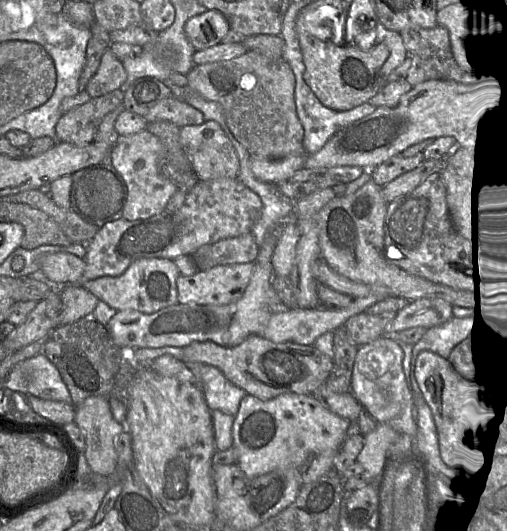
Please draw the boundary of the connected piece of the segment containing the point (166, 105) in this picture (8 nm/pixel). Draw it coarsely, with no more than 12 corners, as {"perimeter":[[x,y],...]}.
{"perimeter":[[173,94],[143,117],[180,128],[205,122],[200,110]]}

